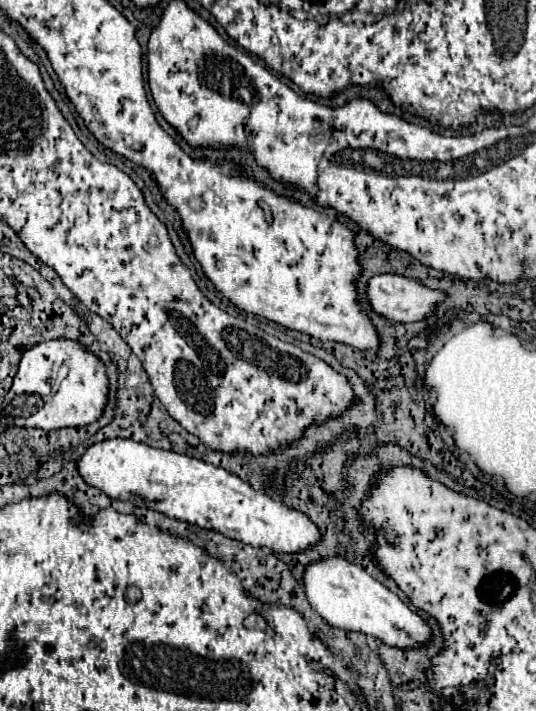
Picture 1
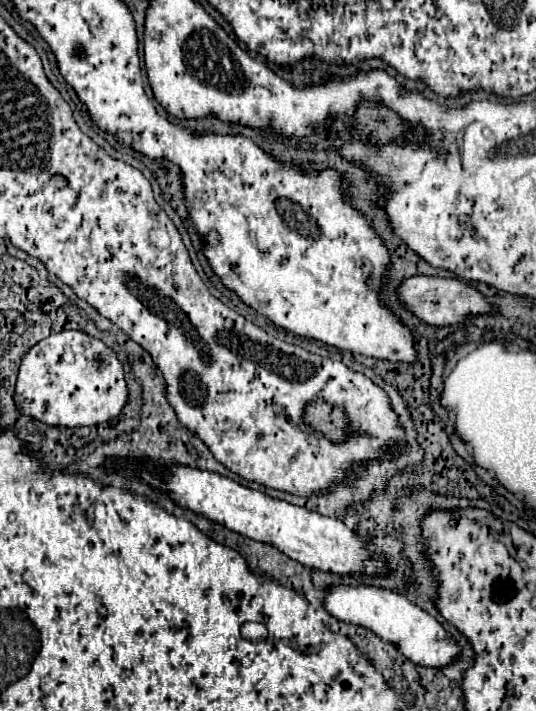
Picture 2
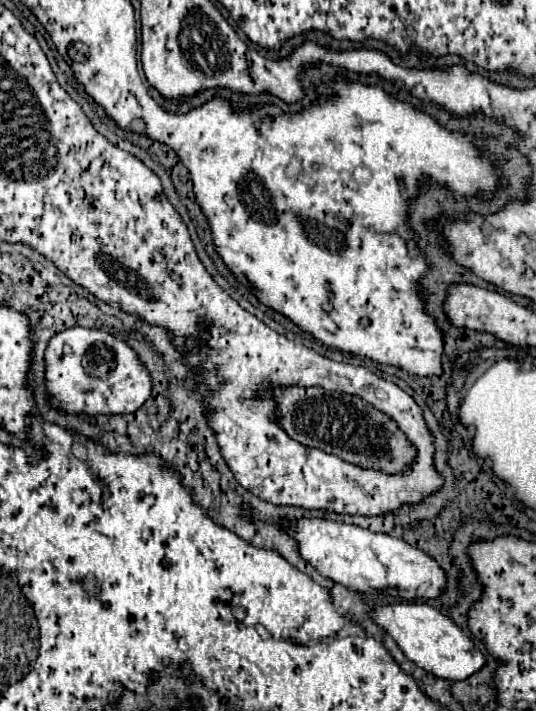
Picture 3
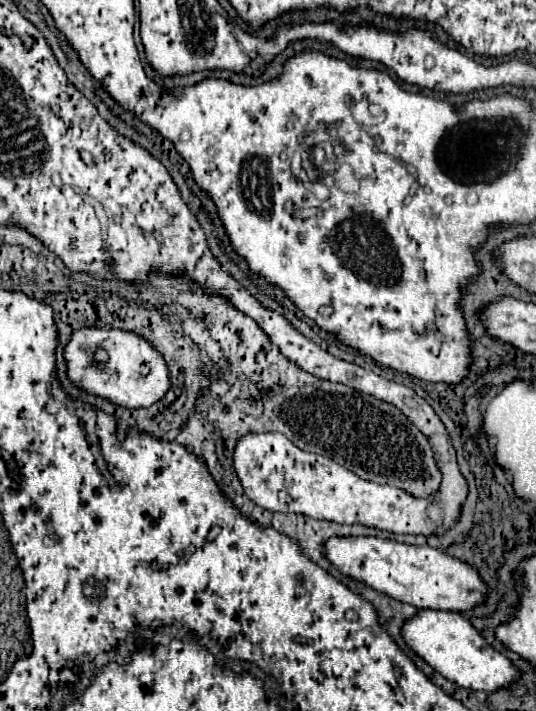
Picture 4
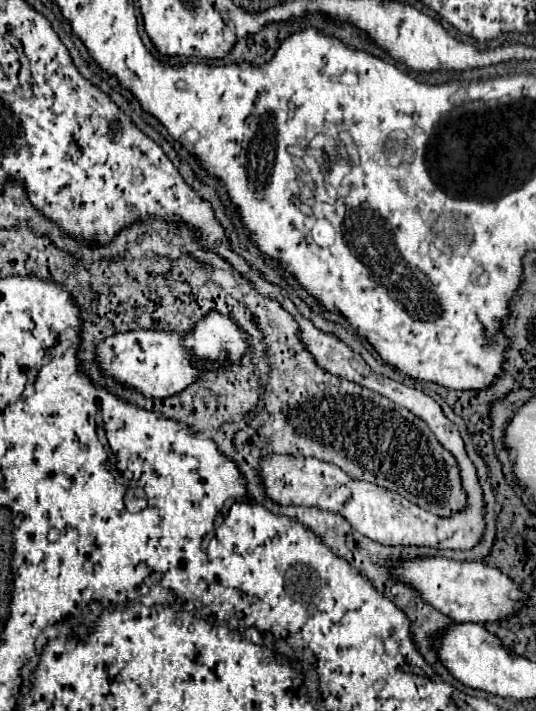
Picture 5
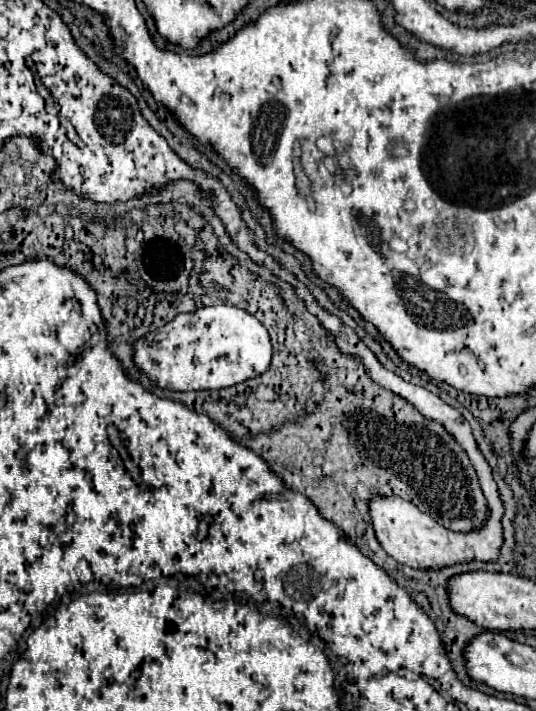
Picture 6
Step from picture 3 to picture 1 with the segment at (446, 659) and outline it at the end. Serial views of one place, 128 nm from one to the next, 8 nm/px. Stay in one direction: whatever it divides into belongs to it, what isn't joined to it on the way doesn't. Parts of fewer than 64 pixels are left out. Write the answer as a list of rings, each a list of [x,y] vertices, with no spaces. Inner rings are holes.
[[[328,556],[304,568],[304,590],[310,606],[334,628],[374,636],[388,646],[418,646],[430,636],[428,624],[394,592],[374,580],[362,566],[344,556]]]

